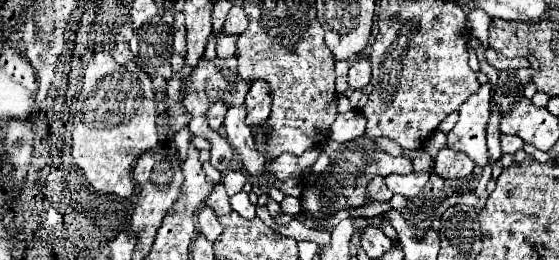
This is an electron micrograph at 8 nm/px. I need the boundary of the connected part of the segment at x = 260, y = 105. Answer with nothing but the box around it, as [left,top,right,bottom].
[245,80,271,126]

